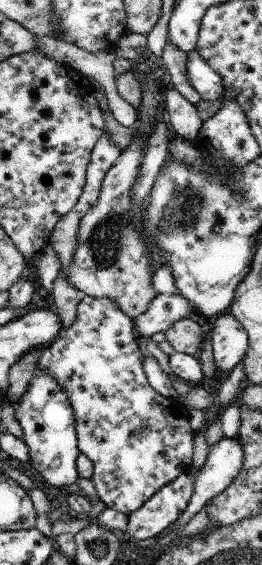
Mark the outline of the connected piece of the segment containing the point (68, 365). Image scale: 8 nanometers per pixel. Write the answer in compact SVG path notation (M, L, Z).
M82 295L71 326L51 346L42 350L34 376L39 374L53 376L68 393L76 413L80 454L86 454L95 465L95 474L90 479L107 509L131 515L139 511L160 488L190 470L195 434L190 427L189 410L176 398L157 394L152 387L145 372L144 358L135 342L133 320L116 300Z

